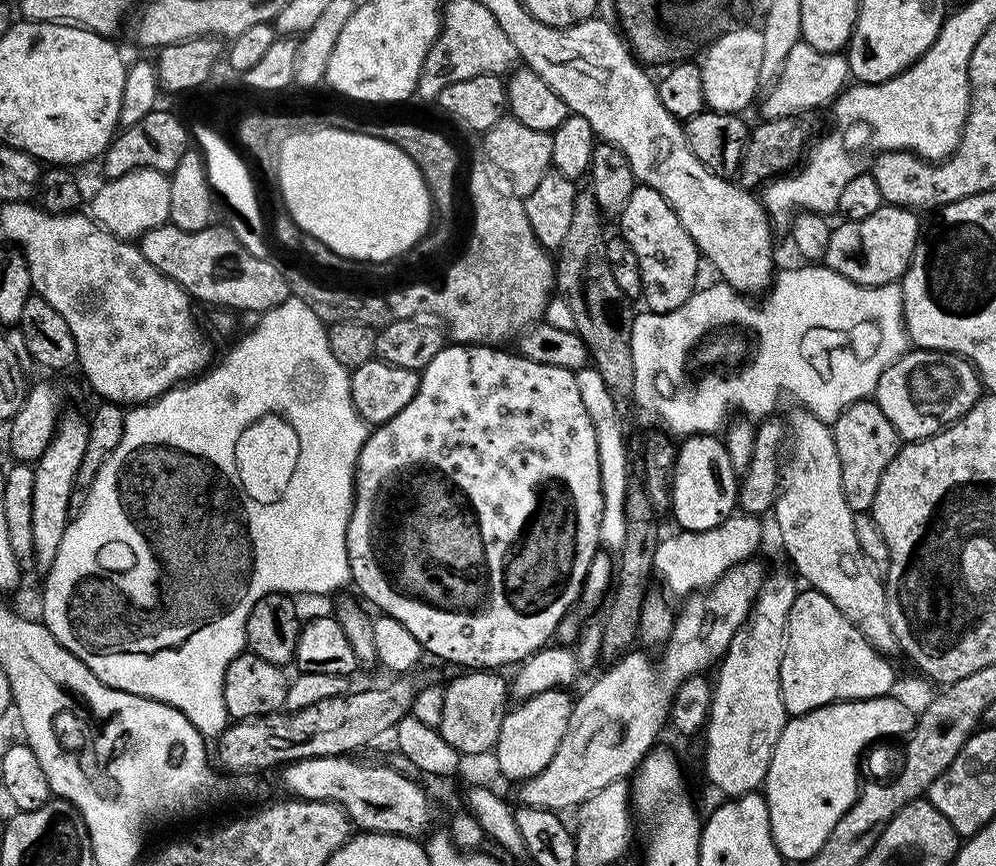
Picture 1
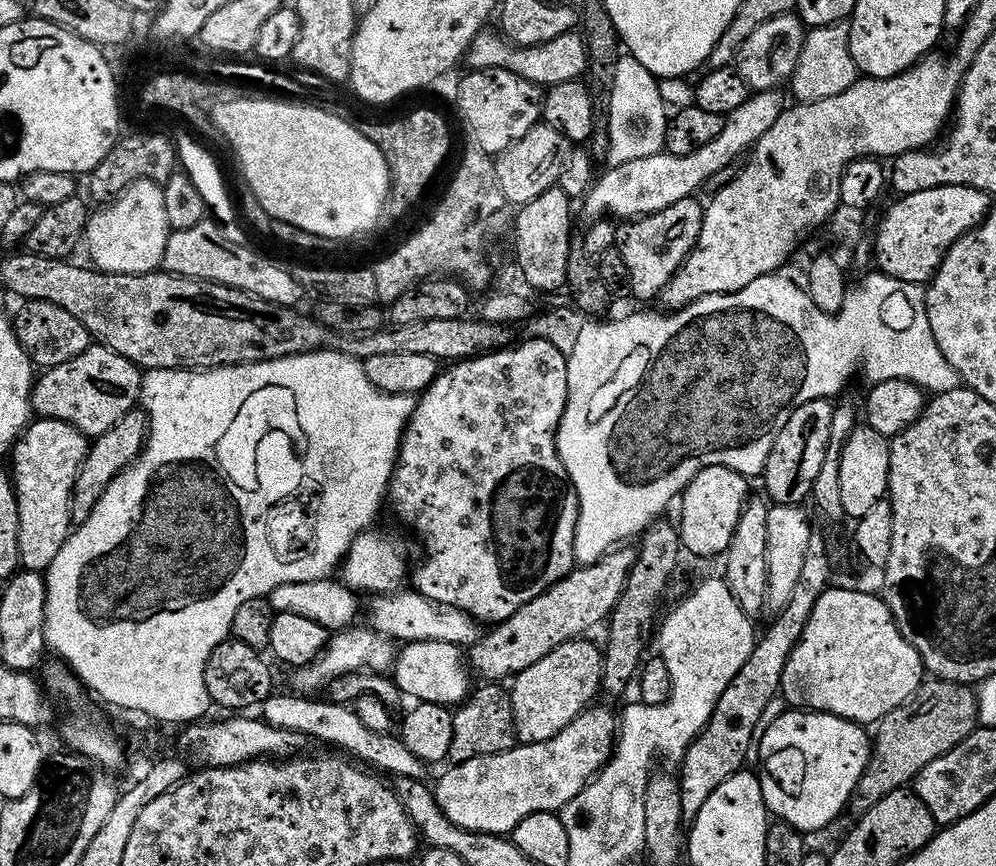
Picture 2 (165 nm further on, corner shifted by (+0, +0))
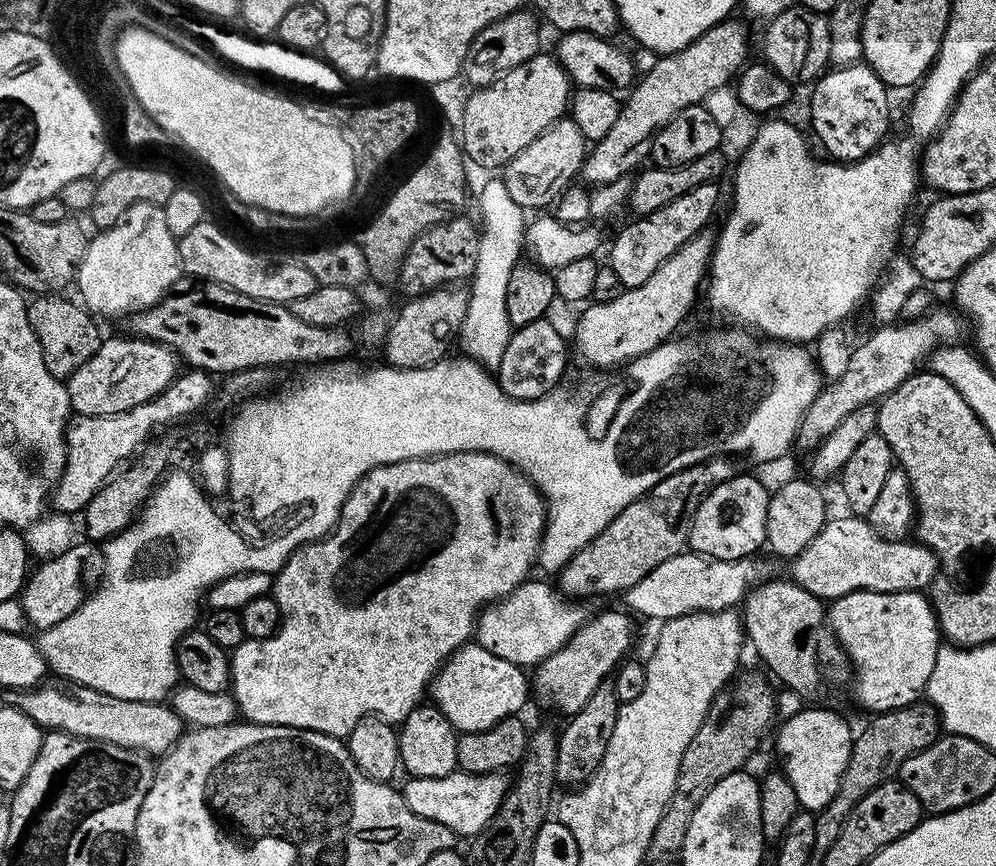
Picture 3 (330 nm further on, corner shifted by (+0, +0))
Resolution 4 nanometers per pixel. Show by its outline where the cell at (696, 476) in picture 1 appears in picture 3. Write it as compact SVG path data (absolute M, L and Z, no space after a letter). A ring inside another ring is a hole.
M743 474L731 476L726 482L716 485L698 506L696 517L692 519L688 548L719 560L747 560L755 557L759 553L756 551L760 547L763 549L768 539L766 514L769 495L769 489L764 489L762 481Z

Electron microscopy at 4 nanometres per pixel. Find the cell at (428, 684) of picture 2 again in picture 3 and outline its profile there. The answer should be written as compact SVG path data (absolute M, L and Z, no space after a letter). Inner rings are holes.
M469 642L463 644L462 647L460 647L460 649L458 649L442 667L440 667L439 672L436 673L436 676L432 679L430 685L430 700L432 696L431 703L450 723L452 723L452 726L456 729L457 733L463 734L465 732L477 732L478 730L490 730L490 726L494 726L498 722L502 722L511 716L523 713L524 703L527 702L528 696L530 697L530 680L527 675L524 677L524 672L525 669L521 667L521 665L515 664L514 662L506 662L506 658L498 658L498 654L490 654L490 650L486 650L481 644Z

